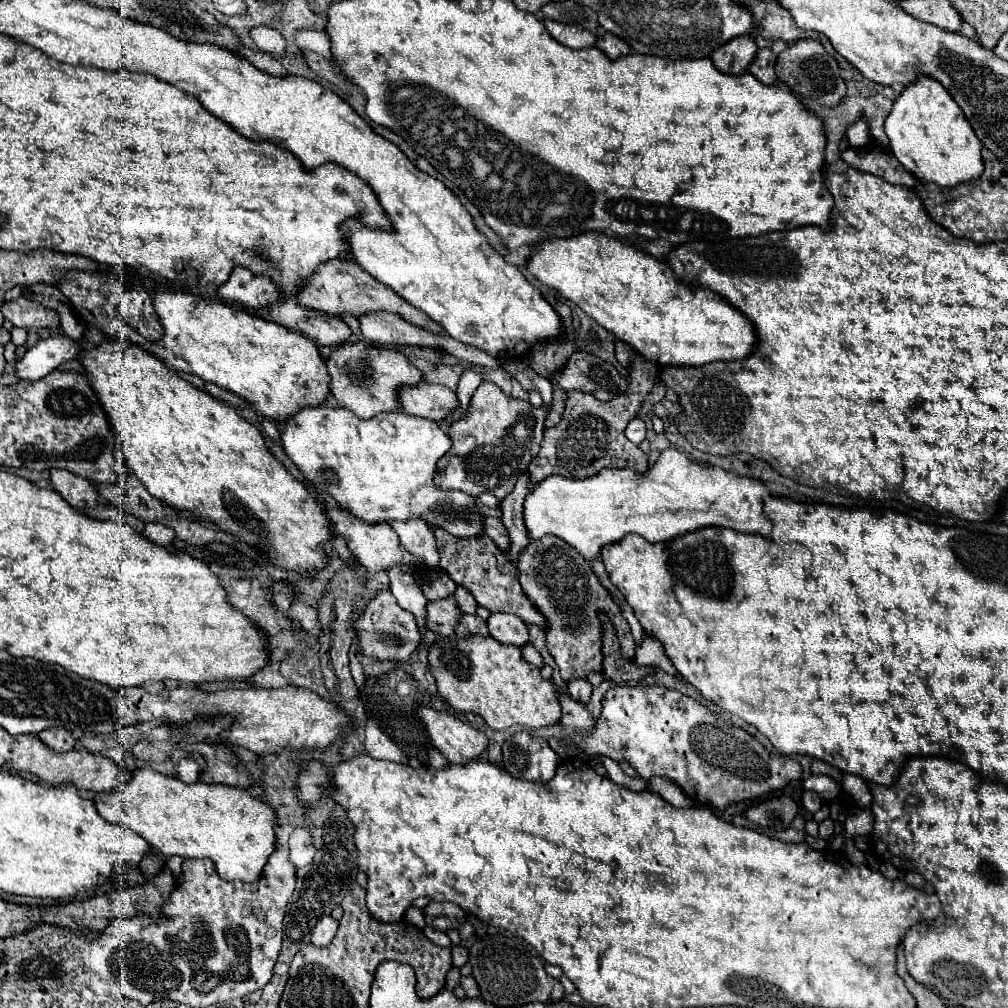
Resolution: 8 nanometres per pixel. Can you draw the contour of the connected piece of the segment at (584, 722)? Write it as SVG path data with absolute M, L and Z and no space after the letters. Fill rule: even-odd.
M561 691L561 707L563 707L563 717L561 717L561 725L563 727L579 727L579 729L589 729L595 725L595 717L587 711L587 707L583 703L577 703L573 699L569 699L563 691Z

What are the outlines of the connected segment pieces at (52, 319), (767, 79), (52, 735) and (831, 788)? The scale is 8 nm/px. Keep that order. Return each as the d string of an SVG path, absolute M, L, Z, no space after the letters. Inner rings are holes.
M17 297L3 303L3 317L15 327L37 327L37 329L59 329L59 315L27 297Z
M759 49L755 59L751 61L751 67L749 71L765 85L771 85L771 83L777 83L775 79L775 59L777 55L771 51L771 49Z
M47 729L47 731L41 731L39 739L47 747L51 747L55 751L71 751L75 747L75 739L73 739L73 735L67 729Z
M811 775L809 779L803 781L803 787L817 791L825 801L835 801L841 795L837 781L827 775Z

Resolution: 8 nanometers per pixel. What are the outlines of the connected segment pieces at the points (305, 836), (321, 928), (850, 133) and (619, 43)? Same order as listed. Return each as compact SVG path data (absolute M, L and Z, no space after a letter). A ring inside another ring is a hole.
M297 827L291 837L289 837L289 859L293 865L297 867L303 867L307 863L313 861L313 855L315 855L315 847L313 847L313 841L311 841L311 833L309 829L303 829L303 827Z
M323 917L311 931L311 943L315 947L327 947L337 933L337 921L331 917Z
M865 119L855 121L855 123L847 129L847 137L849 137L851 147L867 147L867 145L873 141L871 131L869 131L869 123L867 123Z
M605 33L605 35L597 41L597 47L603 49L603 53L609 55L609 57L621 57L621 55L627 55L627 53L631 51L631 47L629 47L623 39L613 37L611 33Z

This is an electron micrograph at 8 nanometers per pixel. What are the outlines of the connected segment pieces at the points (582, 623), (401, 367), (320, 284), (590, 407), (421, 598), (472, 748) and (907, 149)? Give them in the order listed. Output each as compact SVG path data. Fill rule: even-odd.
M543 535L543 539L529 539L527 547L519 553L517 559L519 581L527 597L539 607L539 611L547 617L549 629L547 649L553 655L555 663L561 669L561 677L571 681L575 677L585 677L591 671L601 673L601 621L599 611L607 613L611 619L617 637L621 641L621 653L625 657L635 657L635 639L629 631L627 621L621 615L621 609L613 603L607 589L599 583L591 565L569 545L553 535Z
M359 341L355 347L339 345L327 359L327 369L331 375L331 393L337 403L363 419L375 417L377 413L399 411L399 389L425 381L423 373L401 351L391 347L375 347L367 341Z
M331 259L323 263L315 275L311 275L311 281L305 283L305 287L297 293L297 303L307 309L315 309L333 317L341 317L343 313L351 313L355 317L365 315L365 313L375 313L375 311L389 311L405 319L407 323L421 327L429 333L435 335L445 335L443 327L439 327L433 319L423 315L423 311L411 307L405 299L395 295L387 285L379 283L375 277L371 277L367 271L363 271L355 261L351 259Z
M636 357L628 371L628 389L615 397L613 401L597 401L593 395L583 391L569 391L567 405L563 411L563 419L545 431L545 439L541 441L539 455L529 463L529 481L531 485L541 483L551 475L565 475L571 479L585 479L585 475L595 475L603 467L629 467L637 473L647 471L647 455L625 437L625 427L633 417L637 417L643 407L645 395L653 389L653 379L657 379L657 365L647 363L645 359Z
M395 565L389 569L389 579L391 579L391 593L395 595L395 599L401 603L403 609L411 611L417 619L419 631L425 633L425 621L427 621L427 597L421 591L419 581L415 579L413 571L407 565Z
M419 707L419 719L425 723L433 745L451 763L465 765L487 751L487 737L473 725L459 721L455 715Z
M917 77L915 83L903 89L885 121L885 133L897 161L921 181L931 181L939 187L955 187L983 173L981 141L953 97L931 77Z

